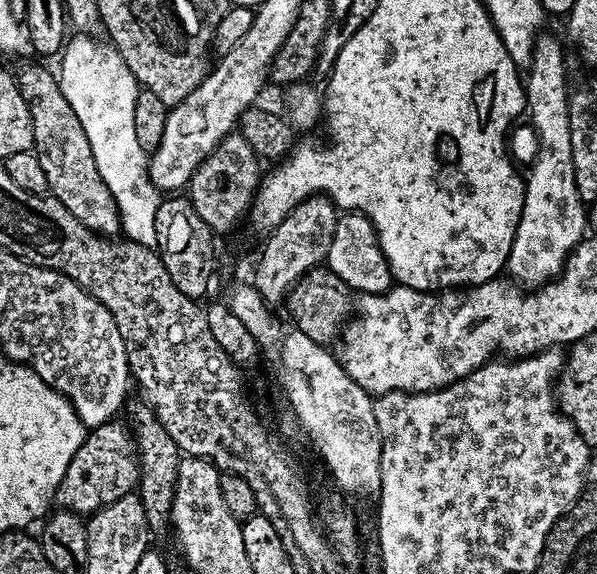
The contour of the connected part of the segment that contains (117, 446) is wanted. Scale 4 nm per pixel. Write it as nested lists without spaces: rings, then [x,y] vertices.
[[[117,422],[100,424],[85,435],[82,446],[70,458],[66,474],[56,488],[57,509],[77,514],[91,514],[118,498],[133,495],[140,479],[140,466],[134,455],[134,437],[127,427]]]

